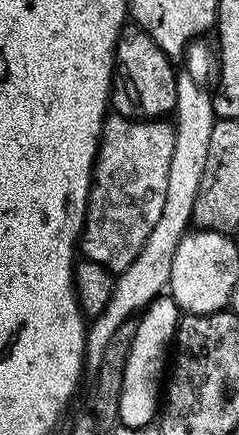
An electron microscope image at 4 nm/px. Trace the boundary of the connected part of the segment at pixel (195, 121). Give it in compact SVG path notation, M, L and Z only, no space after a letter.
M206 37L195 39L186 47L185 55L181 56L180 66L176 71L176 105L172 112L176 145L168 169L168 193L164 197L164 209L160 209L160 218L156 220L152 233L148 233L148 241L144 241L144 249L140 249L136 261L132 261L128 269L117 272L112 301L104 305L104 313L89 320L86 328L87 368L97 369L112 333L116 333L120 325L131 322L153 299L157 299L169 288L176 249L191 230L196 193L200 189L200 177L208 161L208 140L212 138L212 129L216 122L214 92L222 73L222 59L218 55L218 48L208 40Z

